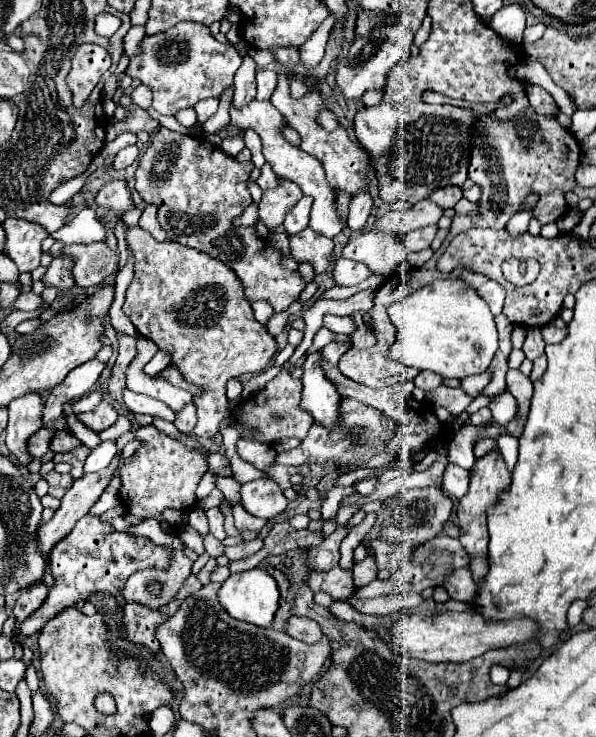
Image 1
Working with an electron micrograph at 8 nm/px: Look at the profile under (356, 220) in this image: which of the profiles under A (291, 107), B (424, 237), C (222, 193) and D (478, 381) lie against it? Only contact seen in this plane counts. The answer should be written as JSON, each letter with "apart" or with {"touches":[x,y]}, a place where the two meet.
{"A":{"touches":[360,192]},"B":"apart","C":"apart","D":"apart"}

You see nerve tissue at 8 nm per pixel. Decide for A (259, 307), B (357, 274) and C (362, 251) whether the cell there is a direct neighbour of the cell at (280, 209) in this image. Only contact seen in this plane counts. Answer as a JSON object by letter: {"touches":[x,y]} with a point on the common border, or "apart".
{"A":"apart","B":"apart","C":"apart"}

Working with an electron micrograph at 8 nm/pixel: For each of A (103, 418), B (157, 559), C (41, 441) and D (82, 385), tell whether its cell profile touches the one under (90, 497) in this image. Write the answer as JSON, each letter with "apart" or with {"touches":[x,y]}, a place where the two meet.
{"A":"apart","B":{"touches":[68,533]},"C":"apart","D":"apart"}

